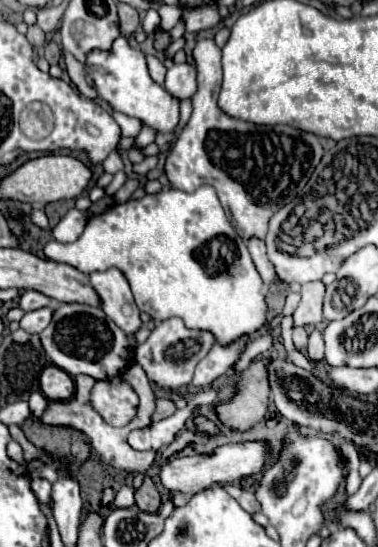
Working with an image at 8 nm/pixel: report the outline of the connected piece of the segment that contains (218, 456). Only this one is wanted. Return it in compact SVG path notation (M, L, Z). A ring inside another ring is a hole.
M248 441L248 443L230 443L230 445L222 445L216 447L216 451L212 455L196 455L196 457L178 457L174 461L170 461L168 465L164 465L164 469L160 471L160 479L162 485L170 491L182 491L182 493L198 493L208 489L214 483L232 483L240 477L246 475L254 475L258 471L264 469L264 461L266 461L266 443L264 441Z

